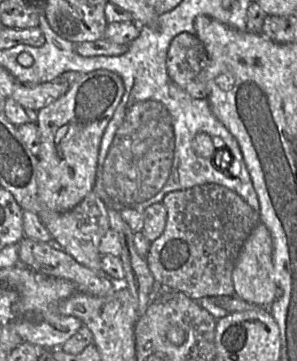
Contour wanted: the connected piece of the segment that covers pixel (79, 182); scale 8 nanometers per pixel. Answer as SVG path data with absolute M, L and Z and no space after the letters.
M100 69L84 74L66 94L37 112L35 122L40 137L37 196L49 209L69 211L92 191L101 139L123 94L122 78Z

